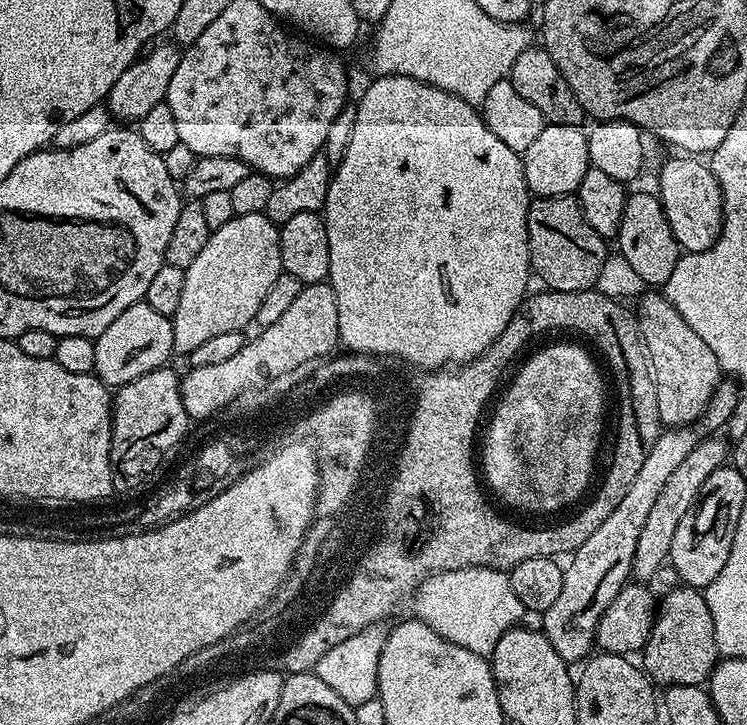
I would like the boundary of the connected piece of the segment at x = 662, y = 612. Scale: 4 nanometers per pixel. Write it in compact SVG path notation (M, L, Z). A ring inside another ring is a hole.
M679 587L670 589L664 601L659 601L656 618L642 649L642 671L656 686L703 685L716 669L720 656L714 638L714 618L710 618L703 591Z

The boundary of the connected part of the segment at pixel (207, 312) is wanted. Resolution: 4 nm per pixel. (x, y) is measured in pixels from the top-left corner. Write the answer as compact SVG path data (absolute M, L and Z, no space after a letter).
M259 212L258 214L246 214L245 216L236 216L230 222L226 222L226 226L222 226L218 231L211 233L209 235L208 241L206 242L206 246L202 246L202 251L199 252L198 258L194 258L194 262L190 262L190 266L184 269L184 285L182 286L182 299L178 302L178 310L173 316L170 317L172 322L172 333L174 334L174 342L172 343L172 351L173 353L179 354L187 354L189 352L193 352L194 350L198 350L198 346L202 346L202 342L207 342L209 338L215 338L218 334L226 334L229 330L234 330L235 332L239 332L241 330L247 329L247 324L250 325L255 321L256 315L258 314L258 306L262 306L262 298L266 298L266 293L270 291L270 285L274 282L274 278L278 278L282 271L282 250L280 249L280 230L277 224L274 222L270 222L270 218L265 216L264 213Z

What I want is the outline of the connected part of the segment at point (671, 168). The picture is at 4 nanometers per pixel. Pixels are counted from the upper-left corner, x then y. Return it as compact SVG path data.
M676 154L661 166L659 198L666 222L674 230L674 238L685 253L705 252L716 244L720 227L724 225L724 195L714 178L711 167L692 154Z

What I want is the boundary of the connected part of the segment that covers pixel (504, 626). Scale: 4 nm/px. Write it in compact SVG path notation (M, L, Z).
M459 568L449 572L437 572L420 583L414 593L415 600L415 615L425 624L429 624L442 639L485 658L491 657L494 646L498 646L498 638L517 627L521 623L520 615L525 615L526 612L518 594L514 594L509 573L499 568Z

